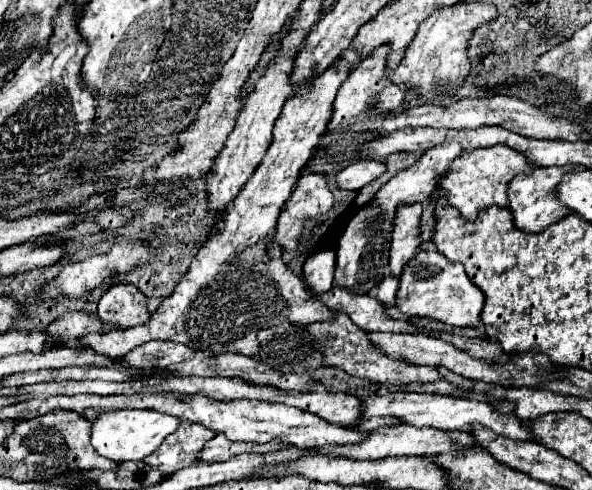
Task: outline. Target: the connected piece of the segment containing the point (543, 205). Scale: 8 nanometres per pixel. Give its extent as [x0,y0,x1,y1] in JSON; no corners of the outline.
[507,167,575,233]

